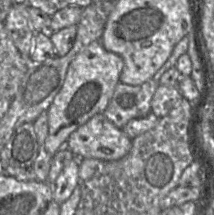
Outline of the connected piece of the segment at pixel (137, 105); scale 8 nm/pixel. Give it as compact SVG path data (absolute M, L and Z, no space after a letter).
M153 79L140 85L119 82L103 115L121 129L132 119L146 117L151 113L151 101L159 85Z

